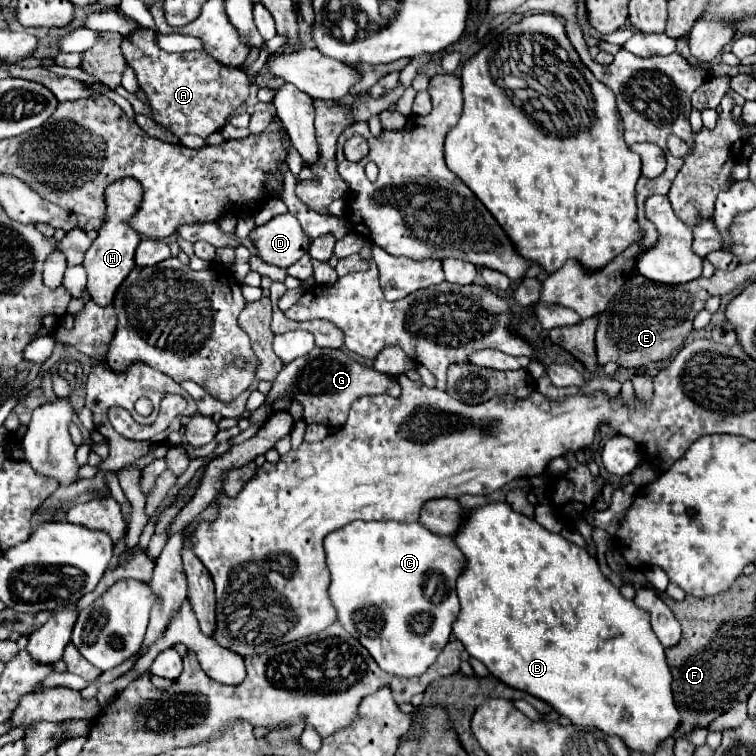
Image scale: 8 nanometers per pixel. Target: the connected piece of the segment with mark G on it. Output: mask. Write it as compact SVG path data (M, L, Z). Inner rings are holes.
M313 348L311 354L295 358L293 362L281 368L277 378L273 380L273 388L267 394L267 404L273 406L275 400L291 398L303 404L303 418L307 424L315 422L315 424L327 424L329 428L339 428L345 424L351 402L365 394L399 396L401 388L397 380L391 380L387 374L381 374L375 368L355 362L343 350Z

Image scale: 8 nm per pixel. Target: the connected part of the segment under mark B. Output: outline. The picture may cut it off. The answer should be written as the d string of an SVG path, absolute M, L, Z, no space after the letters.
M487 504L481 508L473 508L469 512L463 528L455 534L455 540L457 540L459 550L467 558L467 568L465 568L465 574L461 574L457 580L461 612L459 612L457 620L453 622L453 634L455 634L455 638L459 638L465 644L465 650L473 658L481 660L487 666L487 670L493 676L497 676L501 682L505 682L511 688L523 690L523 692L533 694L535 698L547 702L557 714L569 718L575 726L589 726L589 728L601 730L603 734L619 736L629 750L643 752L643 754L655 754L657 748L661 746L661 742L665 742L667 738L673 736L673 732L681 724L681 716L679 716L679 712L675 708L675 700L673 700L673 690L671 690L673 676L671 676L671 670L665 660L665 648L661 646L655 632L651 630L649 614L645 610L637 608L633 604L633 600L625 600L621 596L619 588L615 588L601 574L597 560L593 556L589 556L587 550L583 550L575 544L569 544L561 534L547 532L535 520L513 512L509 508L509 504Z

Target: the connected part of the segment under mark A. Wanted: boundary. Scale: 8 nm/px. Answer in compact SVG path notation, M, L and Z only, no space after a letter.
M147 28L135 30L131 36L123 38L121 50L137 74L139 88L147 94L151 118L171 130L175 136L197 134L201 138L211 136L221 130L233 110L241 106L249 96L249 78L241 68L231 68L217 64L205 52L163 52L155 42L155 32Z

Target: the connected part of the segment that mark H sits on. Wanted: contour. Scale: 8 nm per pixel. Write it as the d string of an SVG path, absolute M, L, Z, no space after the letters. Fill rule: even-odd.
M125 178L119 182L113 182L107 190L105 190L105 202L107 202L107 218L103 222L103 228L99 230L97 240L91 244L91 248L85 254L85 270L87 270L87 290L93 298L95 304L99 306L109 306L113 302L113 296L117 292L117 288L121 286L121 280L125 280L125 276L129 276L129 272L135 268L135 260L133 260L133 252L137 248L137 244L141 242L141 236L127 226L127 222L131 220L131 216L139 210L143 198L143 188L137 180Z

